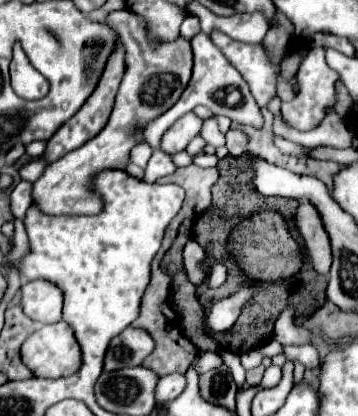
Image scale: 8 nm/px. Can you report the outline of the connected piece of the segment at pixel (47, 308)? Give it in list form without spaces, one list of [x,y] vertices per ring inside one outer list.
[[[34,280],[22,286],[20,306],[28,318],[52,324],[58,322],[62,314],[62,292],[46,280]]]

